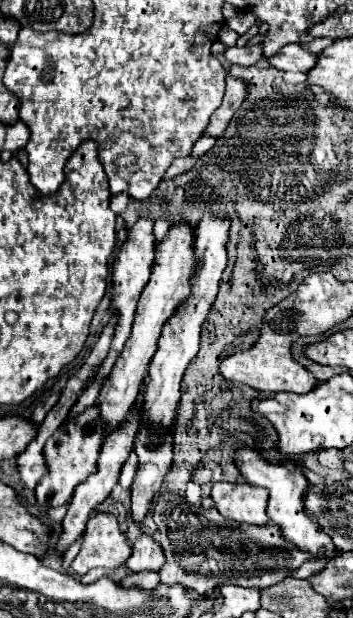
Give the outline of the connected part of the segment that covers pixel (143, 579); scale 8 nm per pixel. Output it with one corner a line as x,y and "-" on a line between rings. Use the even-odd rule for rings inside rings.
144,570
144,572
136,572
136,574
126,576
120,584
122,584
122,588
142,588
144,592
152,594
152,590
160,584
160,580
158,580
156,572

